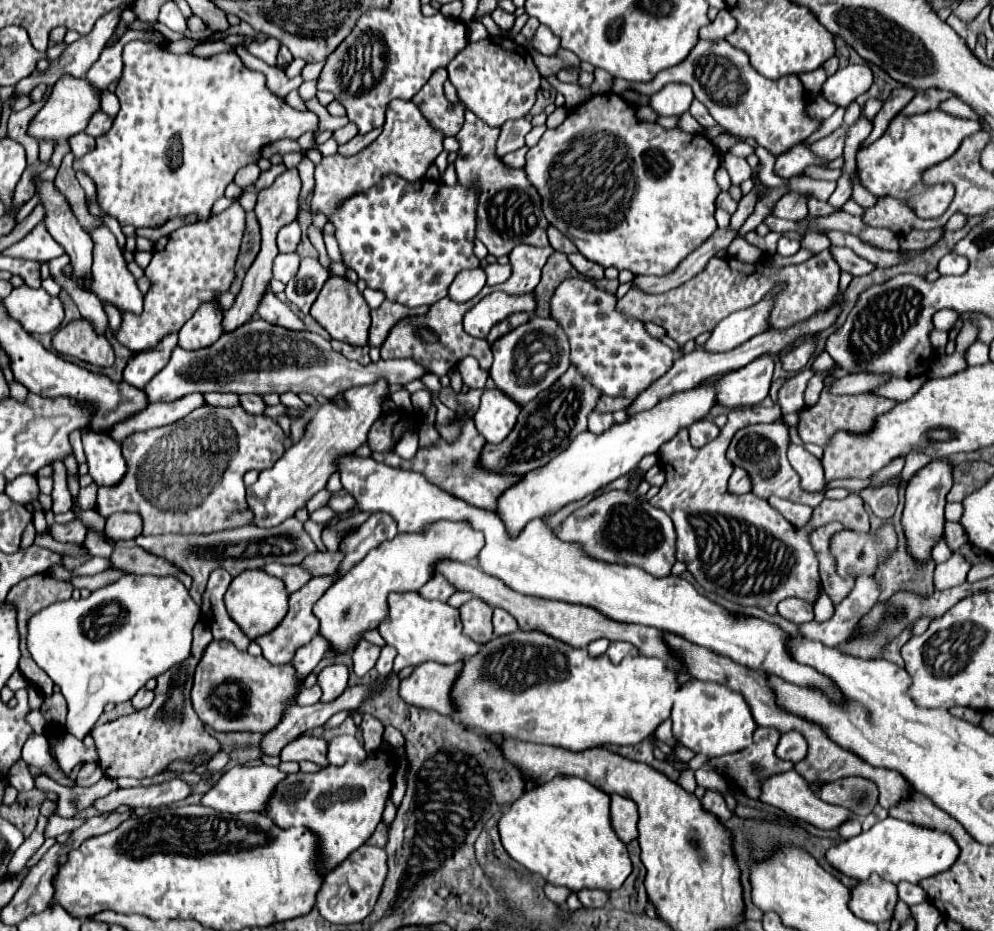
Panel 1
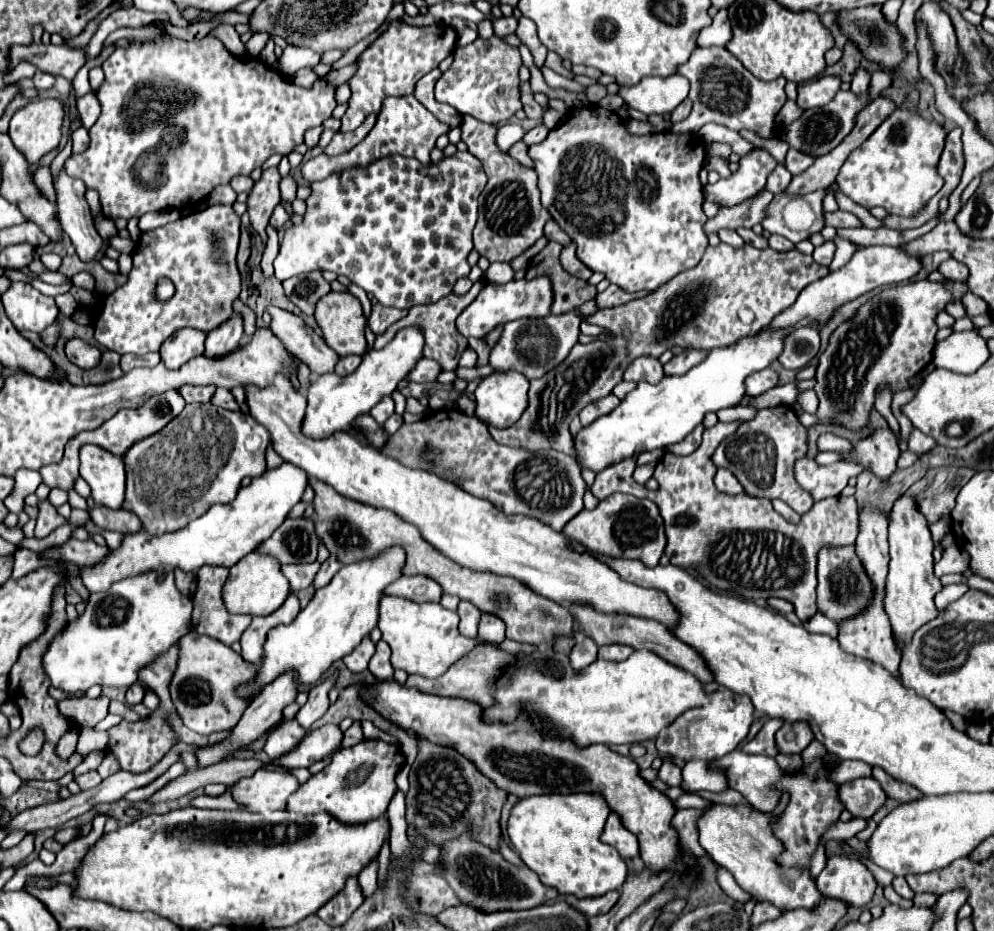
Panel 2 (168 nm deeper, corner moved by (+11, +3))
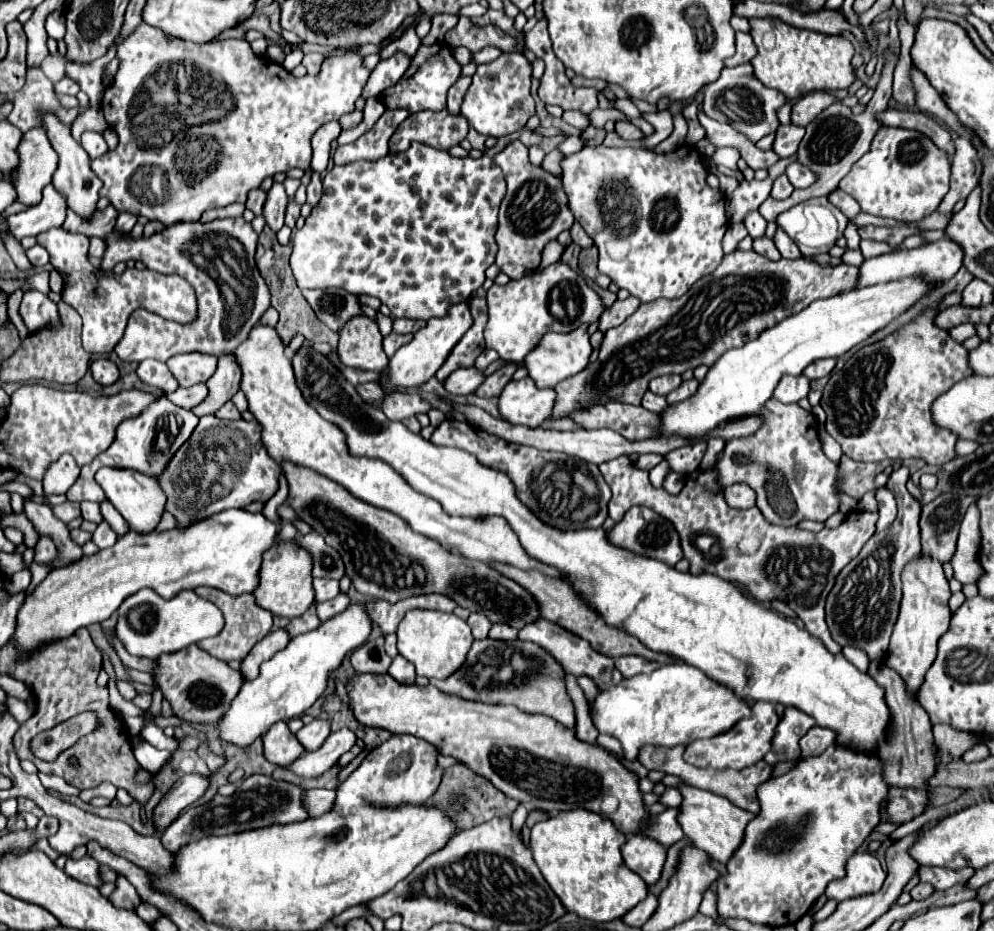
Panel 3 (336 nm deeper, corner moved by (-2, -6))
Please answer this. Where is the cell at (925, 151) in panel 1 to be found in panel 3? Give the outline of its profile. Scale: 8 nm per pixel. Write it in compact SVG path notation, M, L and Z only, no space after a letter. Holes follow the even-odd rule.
M881 127L871 141L871 149L859 161L853 163L851 171L839 183L839 189L849 193L865 213L891 217L895 221L921 221L927 215L931 215L947 195L949 175L951 175L949 155L941 151L935 143L931 143L929 137L925 137L919 131L909 131L899 127Z

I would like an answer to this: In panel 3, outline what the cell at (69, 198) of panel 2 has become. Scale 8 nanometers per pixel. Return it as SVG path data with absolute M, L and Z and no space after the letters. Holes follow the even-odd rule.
M41 111L41 127L45 129L51 147L57 151L59 155L59 167L53 175L53 185L57 187L57 191L61 191L67 197L69 209L73 209L75 213L79 213L81 217L87 217L95 211L95 203L99 199L99 189L101 189L101 179L93 173L91 169L91 159L85 153L85 149L71 137L71 127L61 123L61 119L57 119L57 115L53 115L51 111Z

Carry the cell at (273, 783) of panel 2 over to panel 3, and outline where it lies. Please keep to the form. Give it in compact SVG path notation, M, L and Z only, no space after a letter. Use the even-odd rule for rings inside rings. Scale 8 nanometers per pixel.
M309 789L305 791L305 807L309 809L311 817L319 817L333 809L335 803L335 791L327 789Z

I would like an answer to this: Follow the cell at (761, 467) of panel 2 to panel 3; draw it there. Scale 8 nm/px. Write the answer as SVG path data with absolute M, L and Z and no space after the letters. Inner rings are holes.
M769 399L761 413L761 427L747 437L731 439L725 443L723 457L717 463L717 483L721 487L729 487L733 483L747 483L757 493L757 507L765 515L765 519L773 525L797 525L803 519L827 521L833 513L839 511L839 463L827 459L821 451L817 419L813 413L807 413L799 405L783 405L777 399Z

